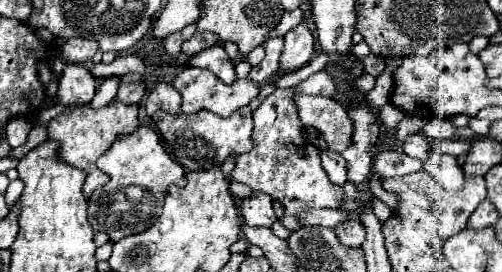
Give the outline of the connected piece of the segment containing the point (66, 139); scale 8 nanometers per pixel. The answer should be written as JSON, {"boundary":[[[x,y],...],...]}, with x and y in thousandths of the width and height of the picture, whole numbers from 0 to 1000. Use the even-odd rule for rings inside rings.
{"boundary":[[[225,364],[221,379],[213,379],[201,401],[185,401],[177,386],[157,386],[157,393],[141,393],[137,408],[106,430],[98,445],[98,511],[118,526],[118,585],[133,592],[145,614],[157,614],[173,636],[173,665],[165,680],[165,710],[169,724],[177,724],[189,695],[197,695],[201,680],[209,680],[217,665],[217,643],[205,636],[201,621],[193,621],[189,592],[221,540],[221,526],[233,511],[237,489],[261,489],[273,474],[277,438],[273,438],[273,386],[249,386],[233,364]]]}

